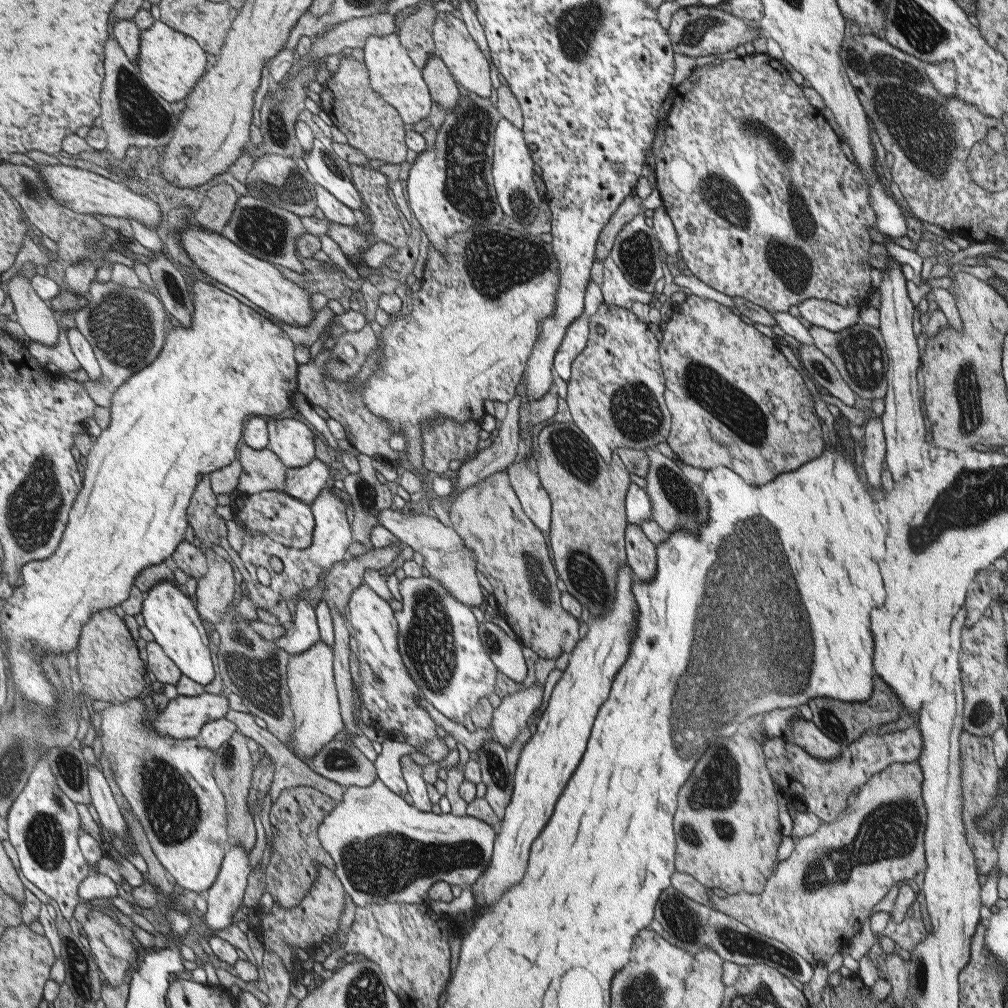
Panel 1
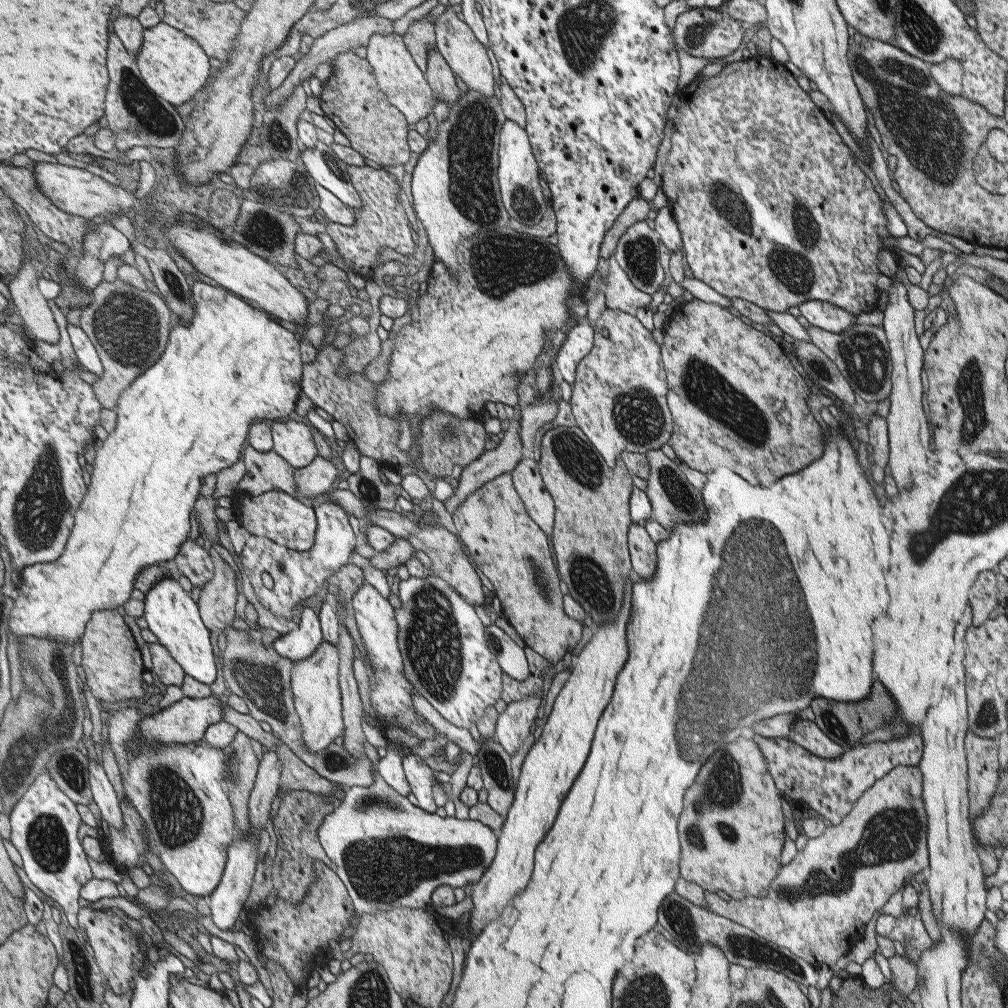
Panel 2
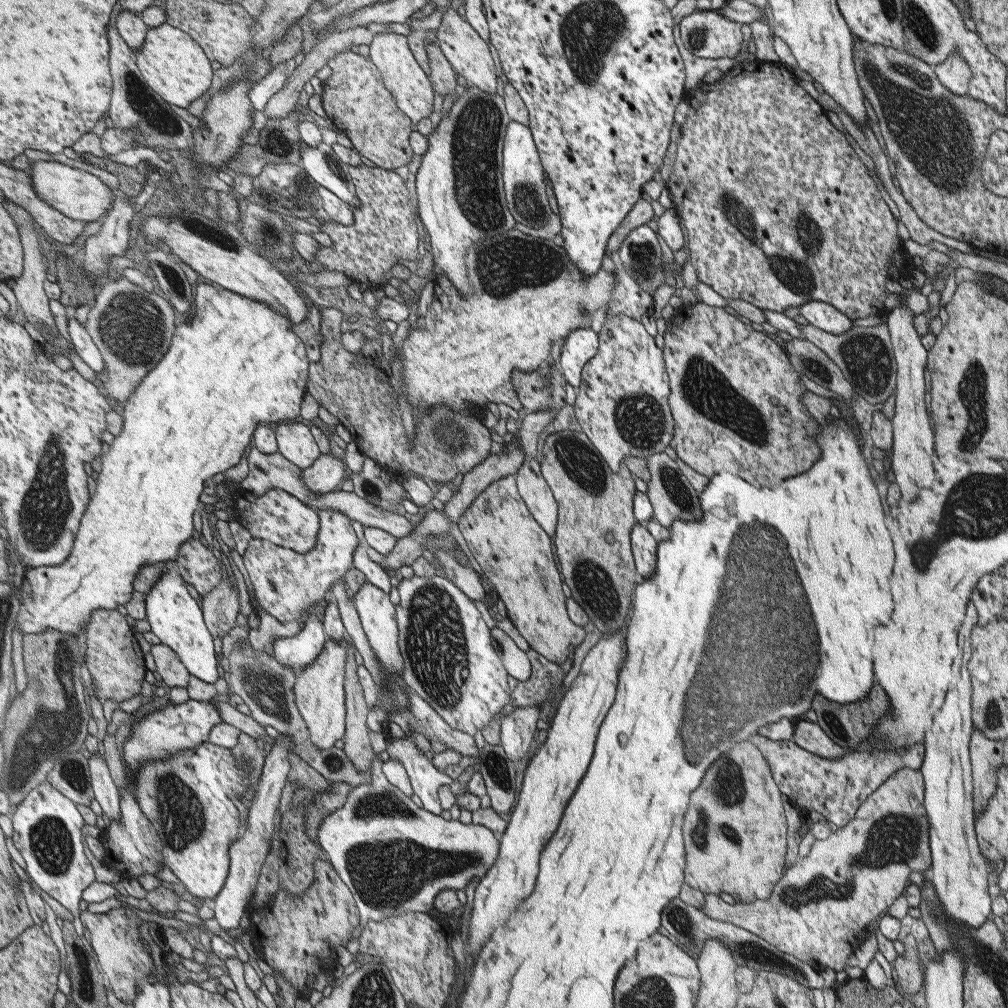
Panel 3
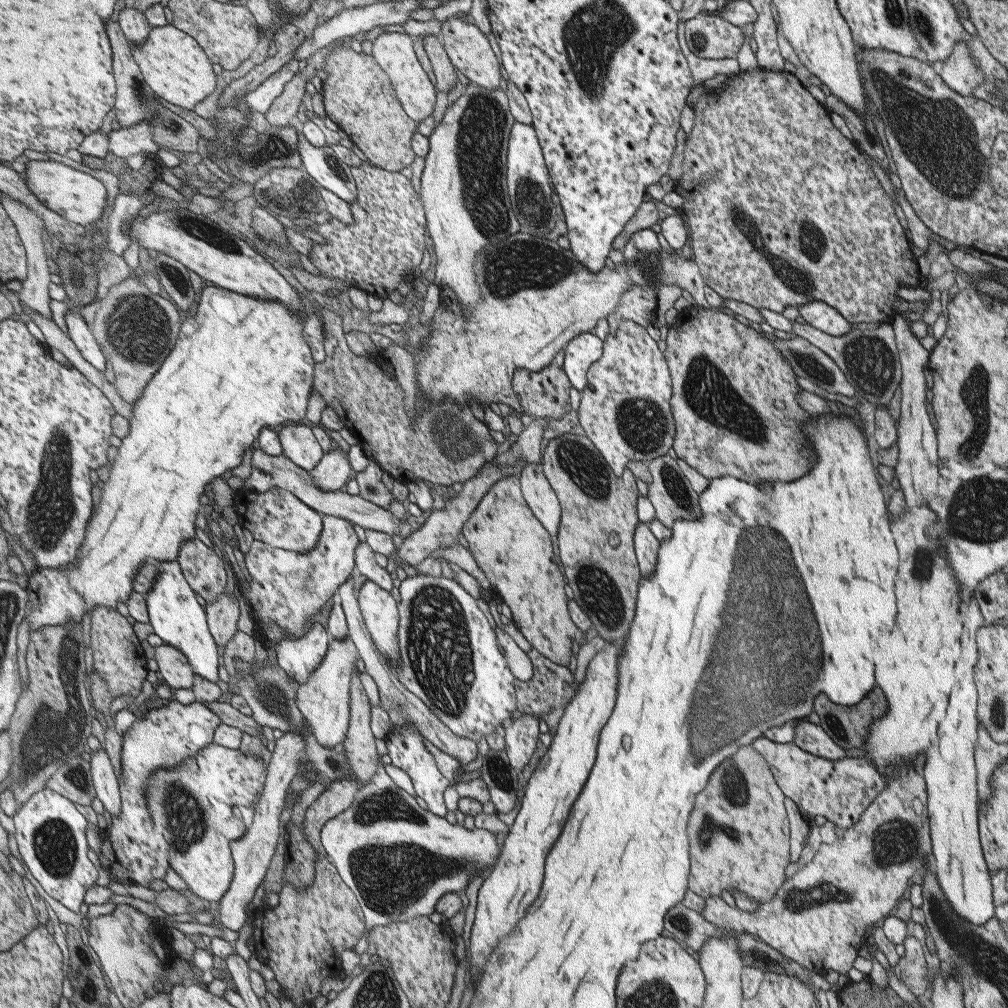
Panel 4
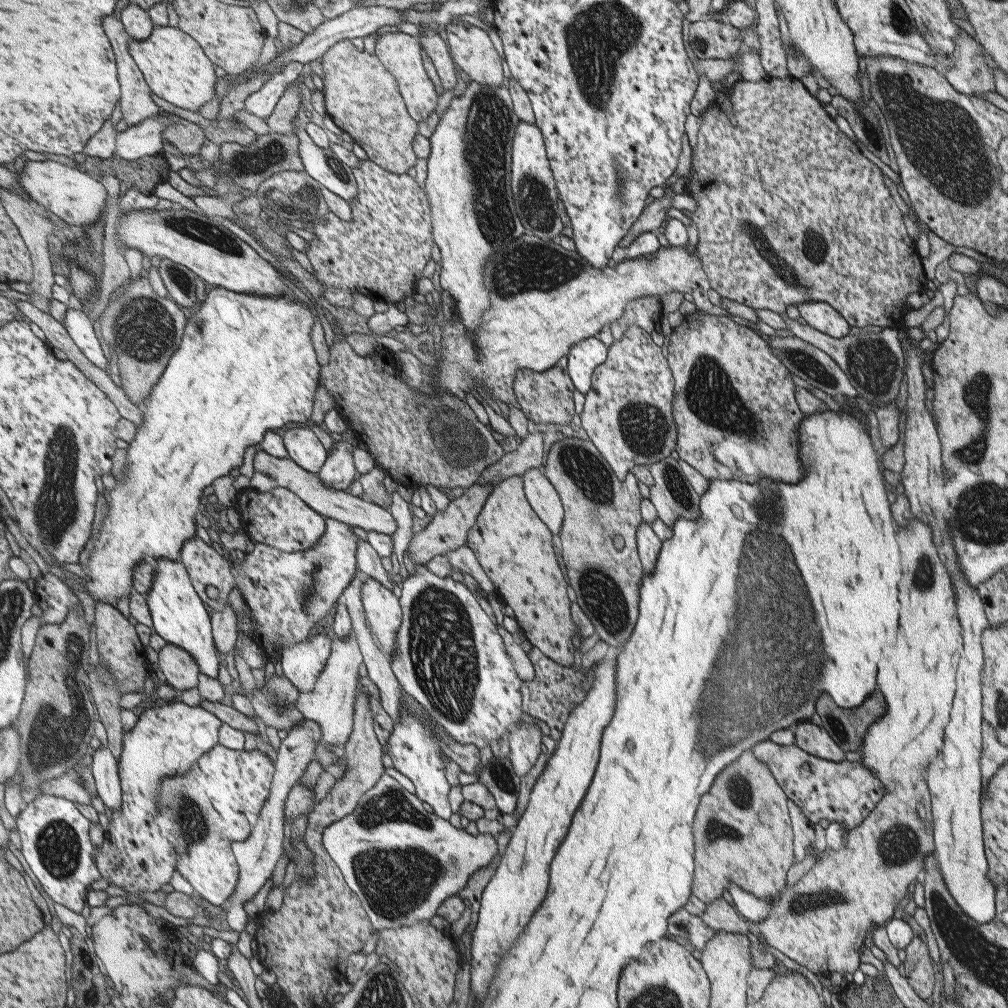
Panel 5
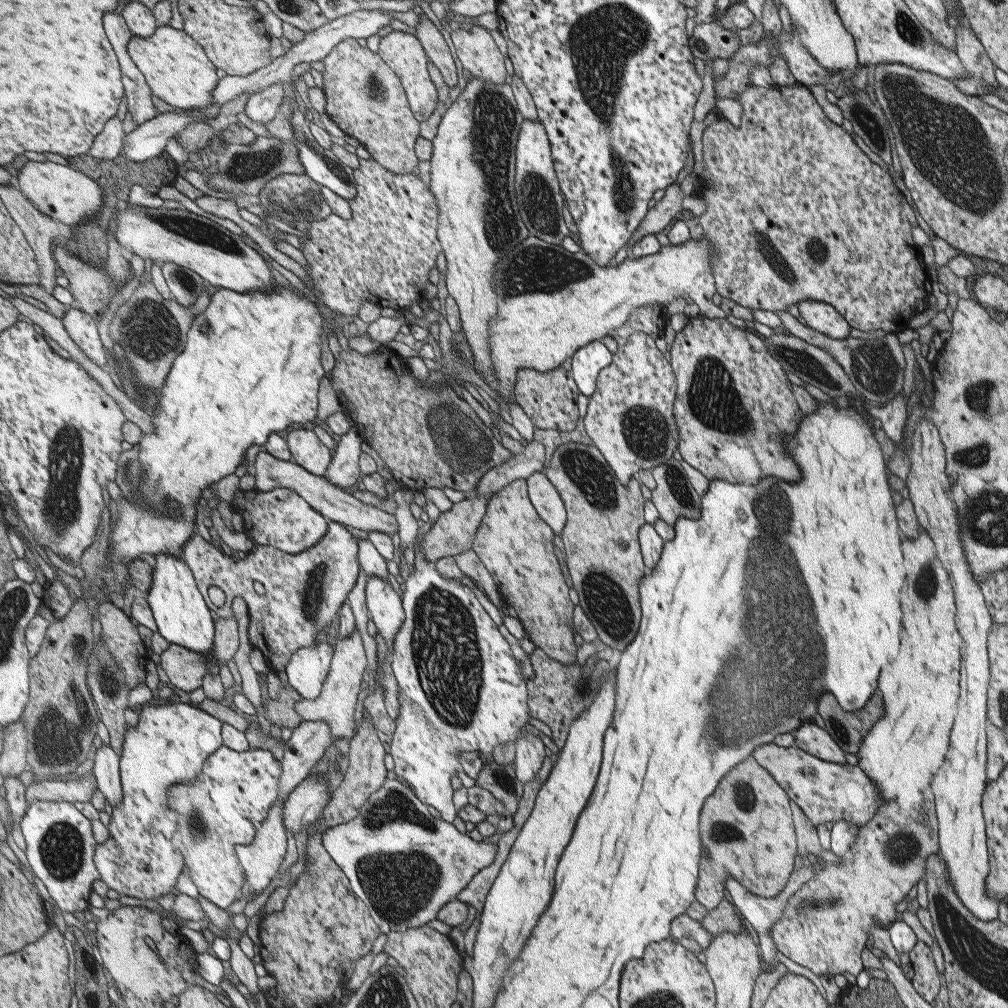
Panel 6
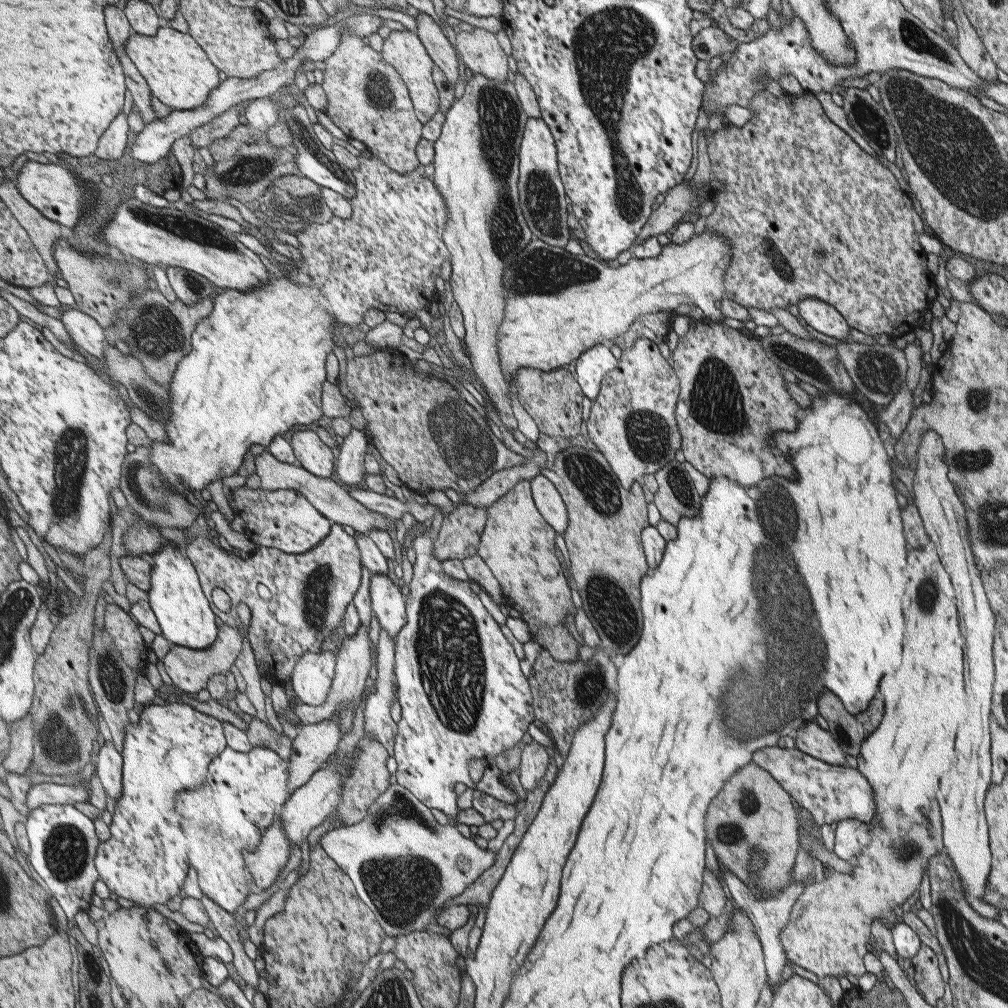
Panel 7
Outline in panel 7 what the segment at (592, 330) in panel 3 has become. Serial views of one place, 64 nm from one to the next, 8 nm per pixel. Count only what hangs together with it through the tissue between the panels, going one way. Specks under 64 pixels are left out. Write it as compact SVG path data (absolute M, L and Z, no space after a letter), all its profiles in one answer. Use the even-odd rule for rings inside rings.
M600 343L590 347L576 359L571 368L585 396L591 400L598 397L602 377L618 365L621 355L622 349L617 344L609 349Z

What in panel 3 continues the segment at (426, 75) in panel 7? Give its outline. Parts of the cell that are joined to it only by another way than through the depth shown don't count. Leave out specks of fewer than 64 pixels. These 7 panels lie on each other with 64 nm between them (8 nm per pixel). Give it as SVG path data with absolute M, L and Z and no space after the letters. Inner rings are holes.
M381 33L377 35L370 46L370 61L381 72L382 81L386 89L392 93L393 100L398 104L398 108L418 124L422 118L426 118L432 112L432 100L434 100L434 90L424 74L424 70L418 65L415 57L408 47L407 37L402 34Z

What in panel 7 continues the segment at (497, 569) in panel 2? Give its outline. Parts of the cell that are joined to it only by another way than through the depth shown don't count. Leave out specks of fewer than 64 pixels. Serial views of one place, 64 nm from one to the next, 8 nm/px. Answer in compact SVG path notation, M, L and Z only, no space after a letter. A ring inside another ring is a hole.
M530 480L518 481L510 492L506 492L487 508L487 520L478 545L478 555L488 565L488 568L498 579L506 604L509 604L521 613L521 619L528 624L532 640L547 650L558 661L576 661L578 644L576 638L568 632L566 618L577 612L570 598L570 586L562 572L562 564L556 558L554 546L554 528L539 514L533 502Z

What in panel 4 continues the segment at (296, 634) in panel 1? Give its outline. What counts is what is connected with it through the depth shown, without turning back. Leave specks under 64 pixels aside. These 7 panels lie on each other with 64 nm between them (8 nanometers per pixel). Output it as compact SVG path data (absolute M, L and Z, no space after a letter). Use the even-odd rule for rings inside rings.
M315 623L301 639L286 639L277 644L279 665L300 684L308 683L310 675L314 675L326 659L332 639L326 626Z

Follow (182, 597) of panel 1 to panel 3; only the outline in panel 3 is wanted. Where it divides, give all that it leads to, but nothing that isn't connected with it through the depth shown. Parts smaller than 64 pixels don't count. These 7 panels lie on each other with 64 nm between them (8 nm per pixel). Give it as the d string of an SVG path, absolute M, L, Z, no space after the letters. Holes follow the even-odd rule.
M168 562L168 570L165 570L152 592L147 595L148 622L152 631L162 640L163 644L170 646L180 654L182 662L186 664L193 676L198 676L206 682L214 684L220 680L220 660L216 652L215 637L212 630L208 630L204 620L204 608L200 602L190 594L187 580L182 578L179 570L173 568L173 563Z

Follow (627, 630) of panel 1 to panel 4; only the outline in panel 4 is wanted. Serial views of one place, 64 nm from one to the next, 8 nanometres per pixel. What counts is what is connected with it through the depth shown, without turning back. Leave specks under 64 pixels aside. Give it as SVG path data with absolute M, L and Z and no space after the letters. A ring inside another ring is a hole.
M602 650L590 660L586 676L566 705L558 720L558 729L550 747L540 758L538 766L526 785L524 798L518 815L502 843L502 856L486 876L478 891L478 904L470 937L470 972L476 976L490 953L498 944L498 938L508 934L514 924L526 915L526 909L538 899L544 861L556 839L562 834L572 804L580 796L580 791L596 762L600 731L606 725L616 702L618 686L618 650Z

